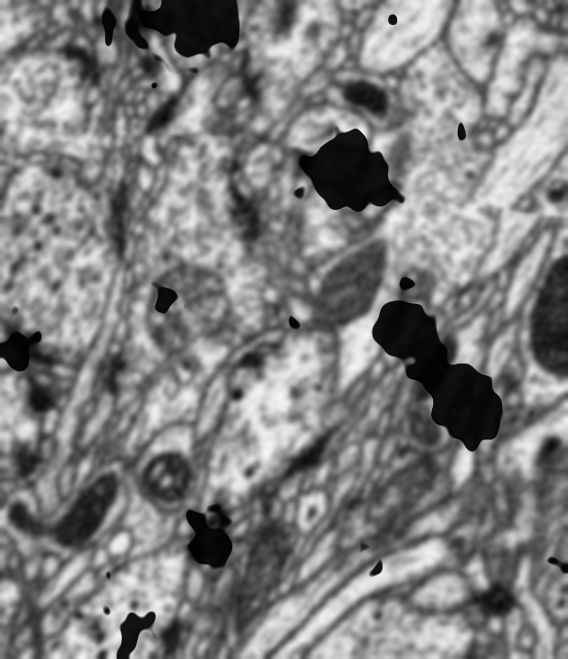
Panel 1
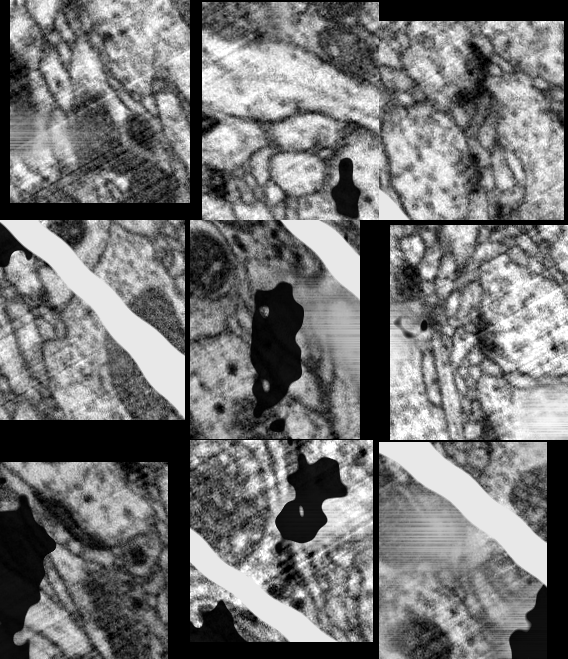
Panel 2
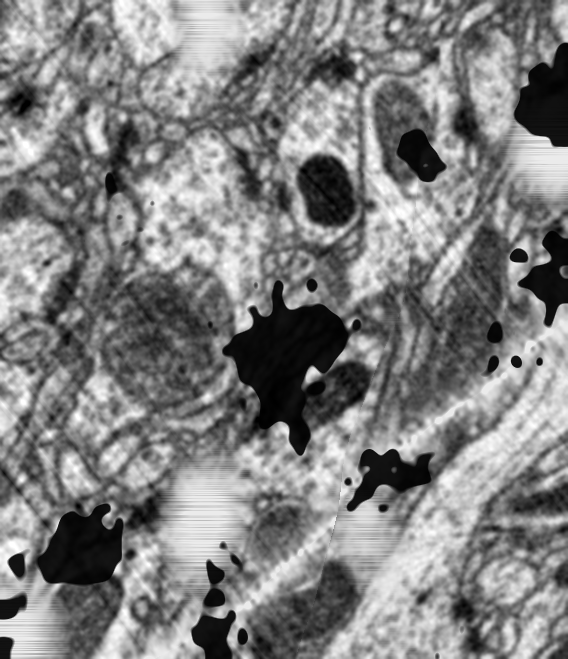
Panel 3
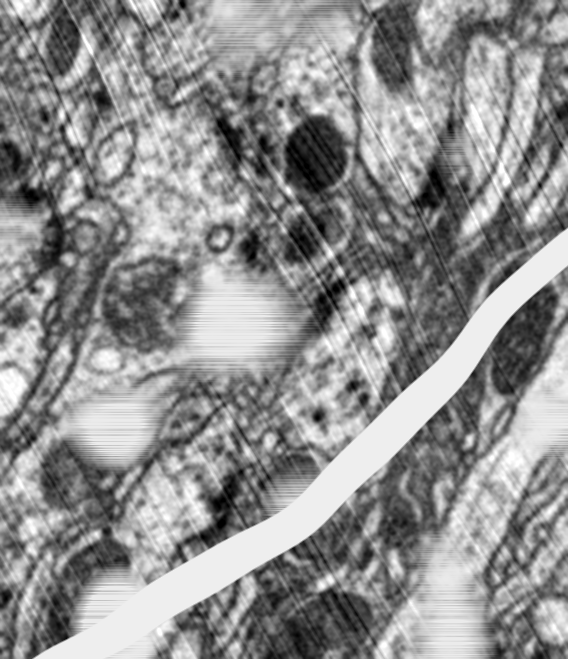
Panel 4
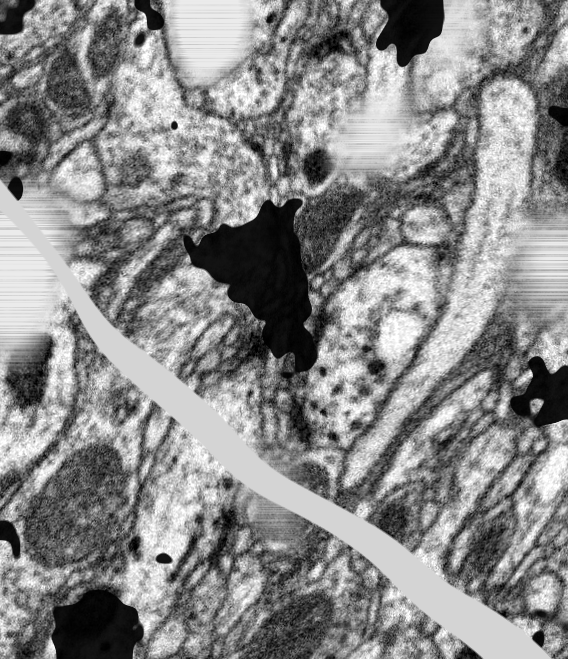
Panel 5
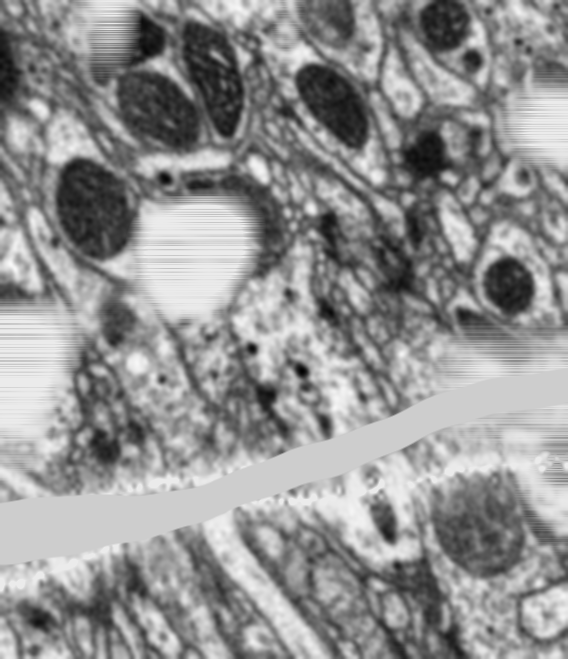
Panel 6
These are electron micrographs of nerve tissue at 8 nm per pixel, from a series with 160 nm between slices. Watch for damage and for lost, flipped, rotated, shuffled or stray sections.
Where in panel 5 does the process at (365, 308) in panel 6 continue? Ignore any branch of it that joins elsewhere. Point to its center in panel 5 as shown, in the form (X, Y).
(211, 340)

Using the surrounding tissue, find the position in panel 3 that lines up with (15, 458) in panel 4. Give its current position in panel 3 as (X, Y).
(12, 484)

